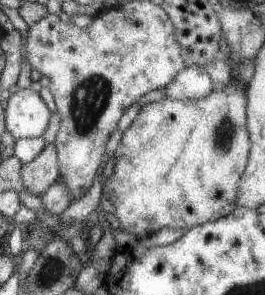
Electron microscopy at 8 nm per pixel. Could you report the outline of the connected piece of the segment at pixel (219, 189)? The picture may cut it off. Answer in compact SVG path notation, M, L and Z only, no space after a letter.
M232 78L226 86L214 85L210 92L199 99L181 101L178 99L162 98L157 102L147 103L141 106L141 109L136 113L134 120L123 130L122 138L117 144L113 153L114 167L113 174L104 182L104 190L108 194L108 200L114 206L114 216L120 222L122 231L133 236L138 236L138 239L144 236L152 236L161 228L182 228L187 231L193 226L213 221L227 215L237 207L235 198L237 195L237 182L247 163L249 153L249 138L248 131L245 125L245 88L238 85L238 78Z

